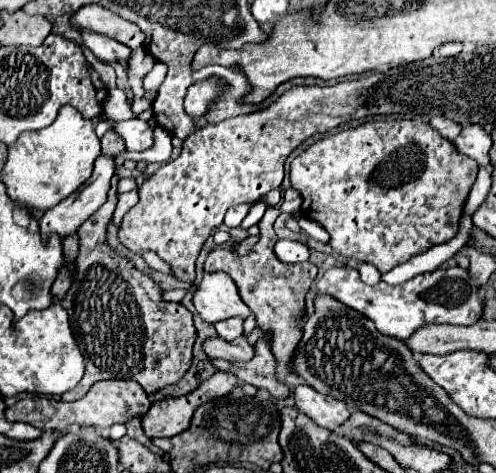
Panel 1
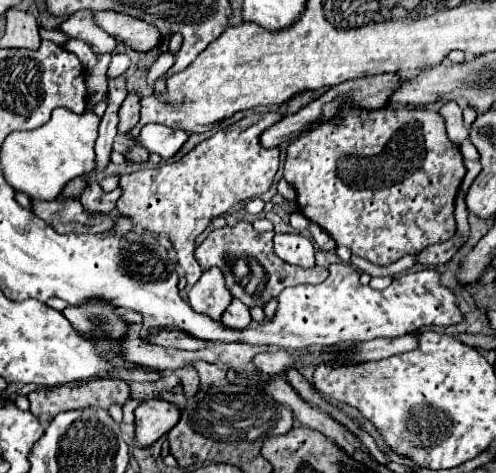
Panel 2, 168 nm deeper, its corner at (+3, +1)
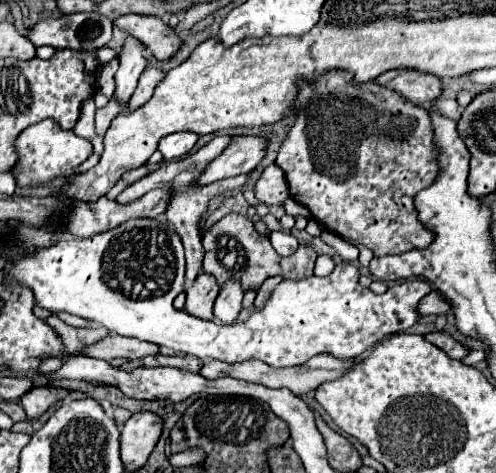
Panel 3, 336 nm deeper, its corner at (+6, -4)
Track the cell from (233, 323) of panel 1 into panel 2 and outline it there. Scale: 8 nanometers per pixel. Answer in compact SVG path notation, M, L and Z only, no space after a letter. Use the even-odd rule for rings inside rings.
M232 299L228 309L222 313L222 323L232 329L246 329L250 325L250 321L252 319L248 313L248 307L244 307L244 303L240 303L240 299Z

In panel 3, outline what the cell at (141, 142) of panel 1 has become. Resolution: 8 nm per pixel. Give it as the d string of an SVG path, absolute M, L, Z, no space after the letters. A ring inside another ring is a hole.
M177 132L177 134L163 136L161 142L159 142L159 152L163 154L165 160L183 158L183 156L187 156L193 150L197 138L199 136L193 134L193 132Z

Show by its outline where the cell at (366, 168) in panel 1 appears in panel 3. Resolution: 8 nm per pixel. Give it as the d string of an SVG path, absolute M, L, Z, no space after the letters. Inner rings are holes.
M337 70L337 72L325 74L321 80L317 80L317 84L301 84L301 96L297 98L297 108L295 110L297 110L297 122L289 130L289 134L287 134L287 138L285 138L285 142L283 142L281 150L279 150L279 156L277 156L275 164L285 172L291 198L295 202L303 204L305 208L309 208L311 218L315 222L319 222L323 226L323 230L327 230L331 234L337 234L337 236L341 236L345 240L351 240L355 244L367 246L375 256L403 254L403 252L409 252L413 248L427 248L435 240L435 232L429 230L417 218L417 210L415 210L415 202L413 202L415 194L421 192L423 188L429 188L439 178L439 172L441 172L441 166L439 166L441 152L437 152L437 146L433 142L433 138L435 138L433 122L431 122L431 114L427 112L427 108L409 104L409 102L405 102L405 98L397 96L397 92L381 88L375 82L365 82L365 84L353 82L353 76L349 76L349 72Z

